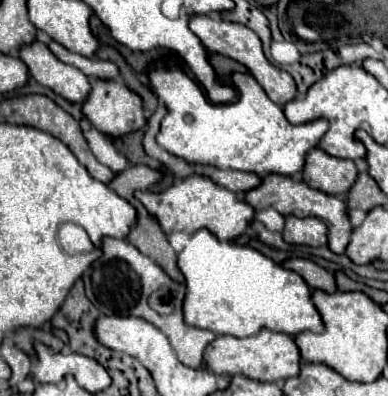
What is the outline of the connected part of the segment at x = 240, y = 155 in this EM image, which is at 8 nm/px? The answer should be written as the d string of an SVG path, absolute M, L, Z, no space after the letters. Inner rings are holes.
M157 61L155 69L149 71L149 83L151 83L153 91L157 93L157 97L169 109L169 113L165 115L165 119L161 123L157 141L161 141L161 145L165 145L165 149L169 149L169 153L173 153L185 161L193 161L193 163L201 163L201 165L217 165L221 169L249 171L249 173L257 173L261 177L271 175L271 173L289 177L303 169L307 153L319 145L321 137L329 129L327 119L315 119L315 121L309 121L303 125L291 125L287 121L287 117L283 115L283 107L273 103L267 97L265 89L247 73L233 73L233 83L237 87L237 103L225 103L225 105L213 105L209 101L209 97L205 97L205 89L201 89L201 85L197 85L191 77L187 77L173 63Z

